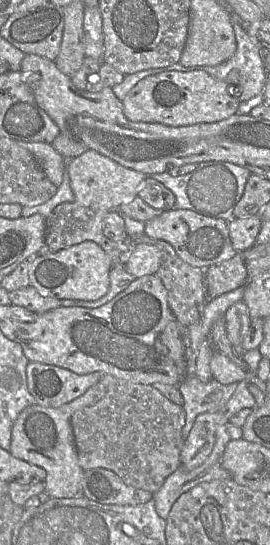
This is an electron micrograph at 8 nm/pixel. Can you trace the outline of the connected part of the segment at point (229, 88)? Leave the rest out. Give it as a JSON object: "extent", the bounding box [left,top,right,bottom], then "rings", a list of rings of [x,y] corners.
{"extent":[122,70,241,127],"rings":[[[203,70],[163,71],[141,79],[122,100],[123,113],[132,122],[160,123],[179,127],[224,120],[237,112],[241,88],[212,77]]]}

